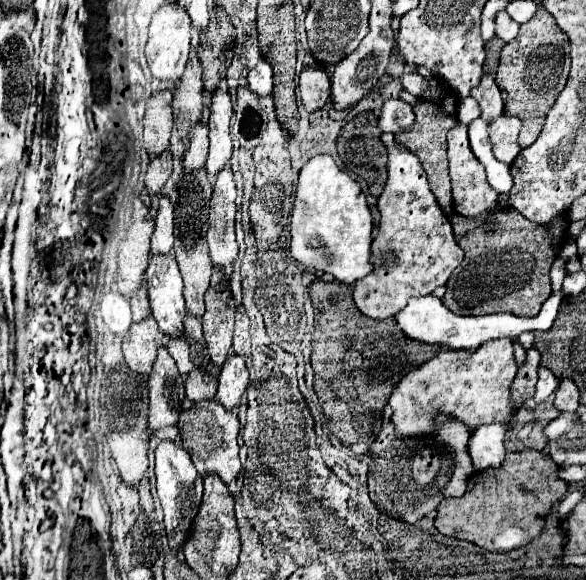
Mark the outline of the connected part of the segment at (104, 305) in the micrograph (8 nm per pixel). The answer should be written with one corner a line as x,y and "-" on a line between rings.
114,289
106,291
98,303
98,309
100,309
102,321
106,323
106,327
112,333
116,333
116,335
128,333
130,323
132,323
132,315
130,315
130,303
122,293
118,293

